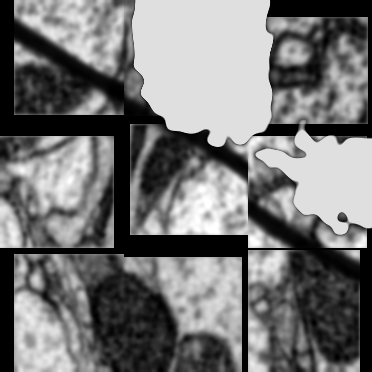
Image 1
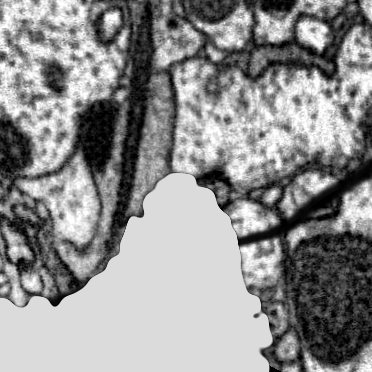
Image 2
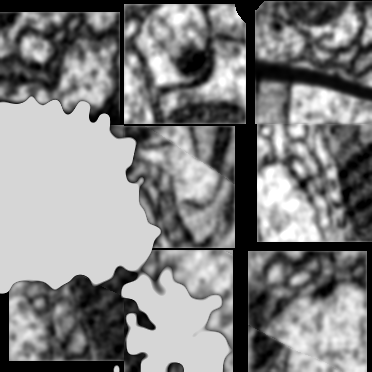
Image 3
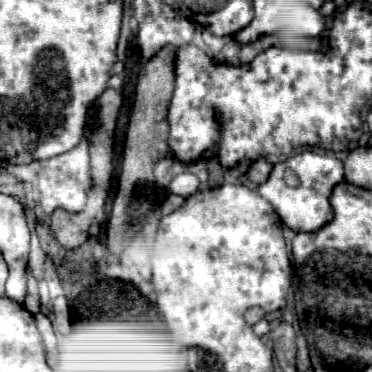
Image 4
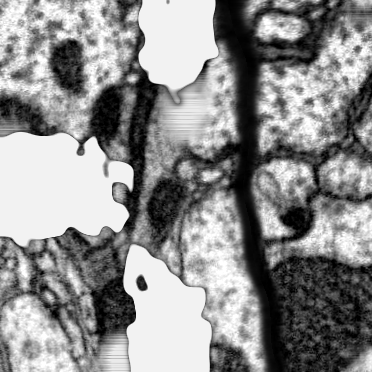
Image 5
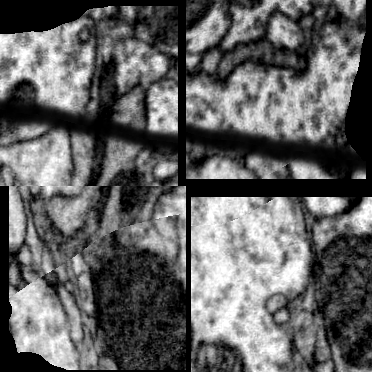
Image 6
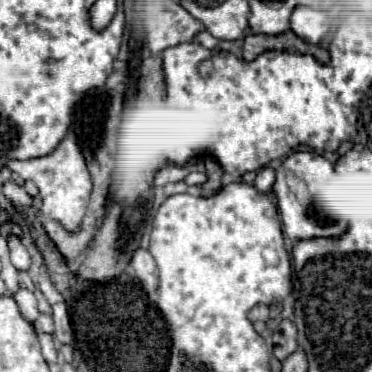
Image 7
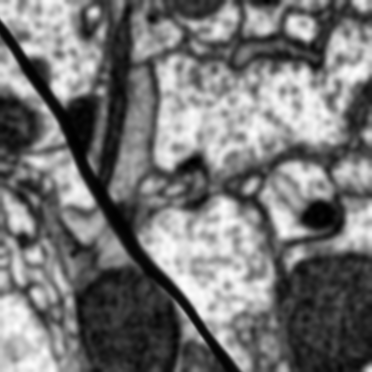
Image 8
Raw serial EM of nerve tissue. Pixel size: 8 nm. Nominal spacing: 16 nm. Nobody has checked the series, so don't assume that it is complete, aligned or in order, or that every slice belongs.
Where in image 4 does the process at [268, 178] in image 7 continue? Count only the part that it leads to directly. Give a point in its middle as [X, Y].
[259, 173]

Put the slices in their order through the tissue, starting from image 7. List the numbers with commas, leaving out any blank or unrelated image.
7, 2, 8, 3, 5, 6, 1, 4

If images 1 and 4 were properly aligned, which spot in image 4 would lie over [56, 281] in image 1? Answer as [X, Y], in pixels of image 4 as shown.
[35, 289]

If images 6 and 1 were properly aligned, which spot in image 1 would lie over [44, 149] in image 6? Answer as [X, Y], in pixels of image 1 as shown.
[63, 157]

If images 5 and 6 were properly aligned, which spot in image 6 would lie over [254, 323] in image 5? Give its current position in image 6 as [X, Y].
[249, 319]

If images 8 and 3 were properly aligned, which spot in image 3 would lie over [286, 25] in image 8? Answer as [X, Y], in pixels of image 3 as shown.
[21, 47]

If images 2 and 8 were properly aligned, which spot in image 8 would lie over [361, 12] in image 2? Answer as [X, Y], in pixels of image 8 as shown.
[350, 5]

